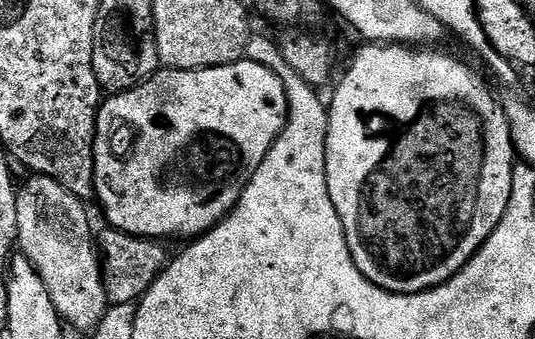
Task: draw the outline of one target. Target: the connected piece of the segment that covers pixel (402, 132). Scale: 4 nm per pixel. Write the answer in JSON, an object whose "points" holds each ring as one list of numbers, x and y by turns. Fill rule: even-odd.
{"points":[[369,42,352,59,352,64,348,67,348,72,340,79,340,84,336,87,336,92,332,95,332,103,327,104,328,108,328,136,326,137,326,177,328,178,328,188,330,189,330,201,334,201,334,209,338,209,338,217,342,221,342,229,346,233,346,241,350,245,350,253,354,257,354,265,372,283,387,291,393,291,399,295,409,295,419,291,428,291,431,287,442,285,448,279,454,278,467,263,472,260,472,256,479,251,480,246,492,236,492,230,502,221,506,209,510,205,510,193,512,192,512,169,514,160,517,158,516,148,512,142,512,130,508,124,508,114,505,104,496,100,496,95,480,80,480,75,468,63,463,63,460,59,455,59,452,55,447,55,444,51,432,51,436,49,421,49,416,45,401,45,398,43,376,43]]}

